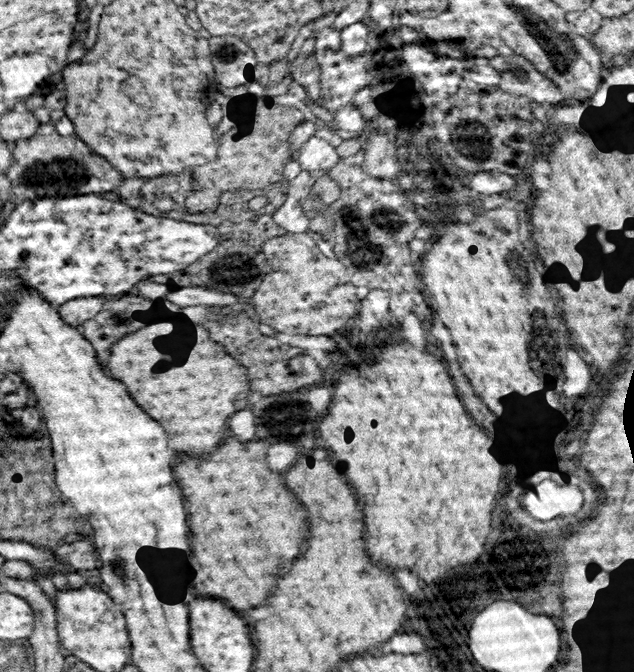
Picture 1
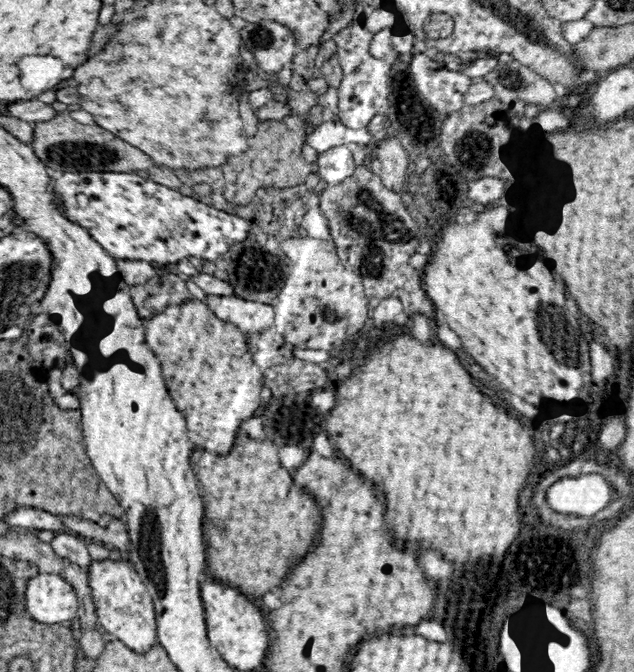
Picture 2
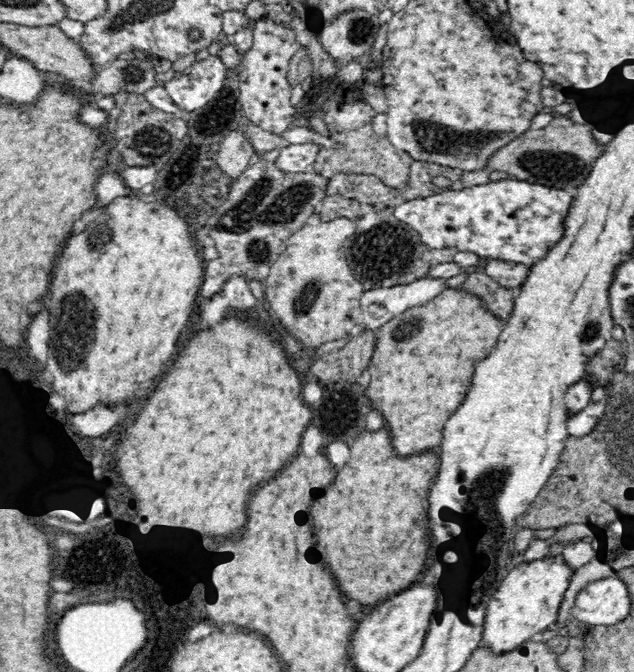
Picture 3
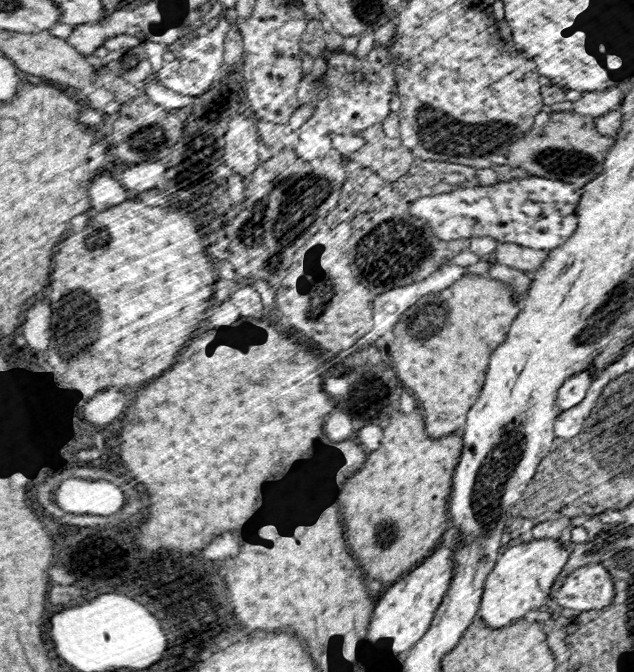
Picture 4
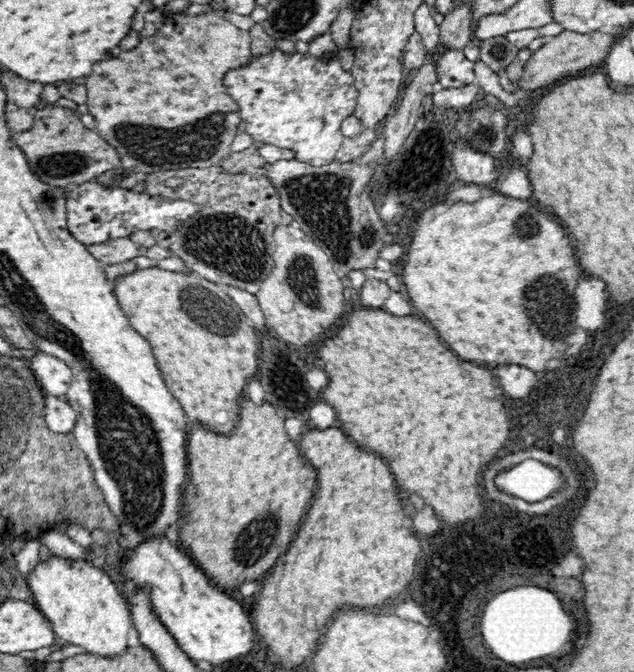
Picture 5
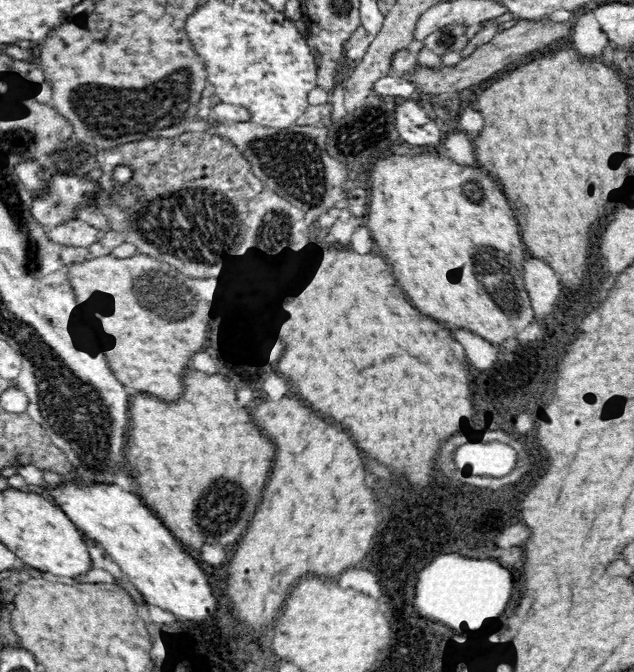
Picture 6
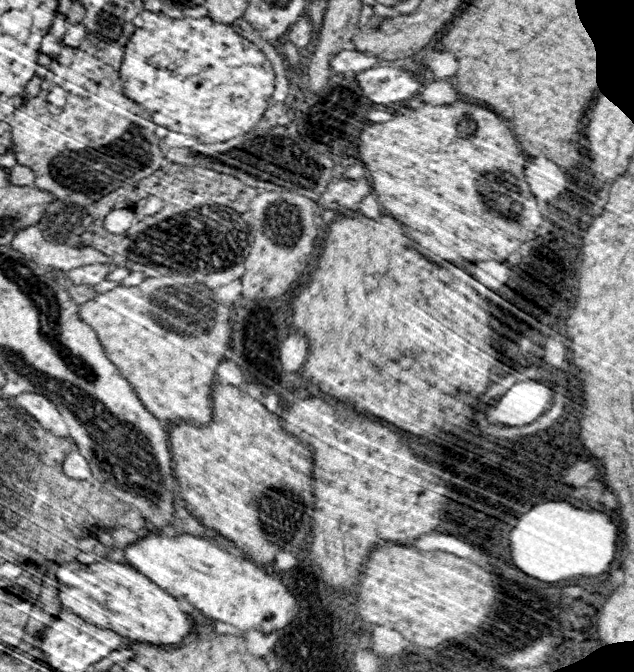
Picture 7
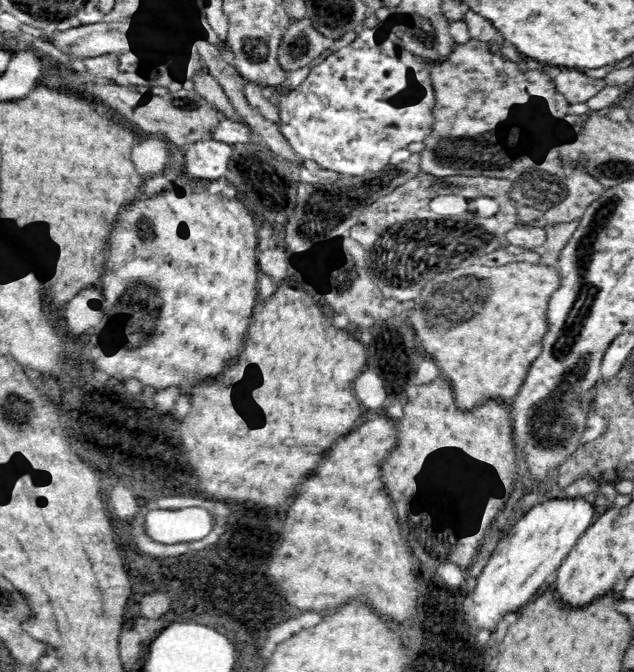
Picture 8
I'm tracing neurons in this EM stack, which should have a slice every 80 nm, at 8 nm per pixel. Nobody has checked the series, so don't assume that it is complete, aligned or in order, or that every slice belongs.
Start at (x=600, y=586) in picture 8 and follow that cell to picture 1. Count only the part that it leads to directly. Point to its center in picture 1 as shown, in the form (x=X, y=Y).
(x=89, y=625)

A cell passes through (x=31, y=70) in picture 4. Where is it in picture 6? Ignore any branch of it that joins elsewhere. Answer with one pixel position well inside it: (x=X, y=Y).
(x=511, y=45)

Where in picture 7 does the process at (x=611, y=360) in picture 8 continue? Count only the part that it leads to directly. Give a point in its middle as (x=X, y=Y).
(x=42, y=408)

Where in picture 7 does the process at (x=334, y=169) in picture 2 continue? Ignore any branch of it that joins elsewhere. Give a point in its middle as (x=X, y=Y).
(x=198, y=78)

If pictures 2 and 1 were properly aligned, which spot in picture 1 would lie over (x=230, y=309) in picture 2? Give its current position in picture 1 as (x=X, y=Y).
(x=199, y=312)

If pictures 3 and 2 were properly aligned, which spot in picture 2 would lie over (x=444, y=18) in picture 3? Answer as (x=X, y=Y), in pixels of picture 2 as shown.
(x=172, y=24)

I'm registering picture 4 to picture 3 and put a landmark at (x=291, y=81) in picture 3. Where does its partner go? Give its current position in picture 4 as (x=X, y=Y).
(x=299, y=62)

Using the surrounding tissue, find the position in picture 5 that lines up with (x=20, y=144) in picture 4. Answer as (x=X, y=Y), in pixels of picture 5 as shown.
(x=604, y=141)

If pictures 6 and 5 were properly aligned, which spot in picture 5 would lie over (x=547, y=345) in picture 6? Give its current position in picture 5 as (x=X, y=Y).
(x=585, y=350)

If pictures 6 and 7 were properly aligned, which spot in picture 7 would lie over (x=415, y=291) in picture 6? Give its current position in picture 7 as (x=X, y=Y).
(x=436, y=249)

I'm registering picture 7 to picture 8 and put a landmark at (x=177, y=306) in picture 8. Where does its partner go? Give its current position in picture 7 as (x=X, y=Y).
(x=456, y=186)

